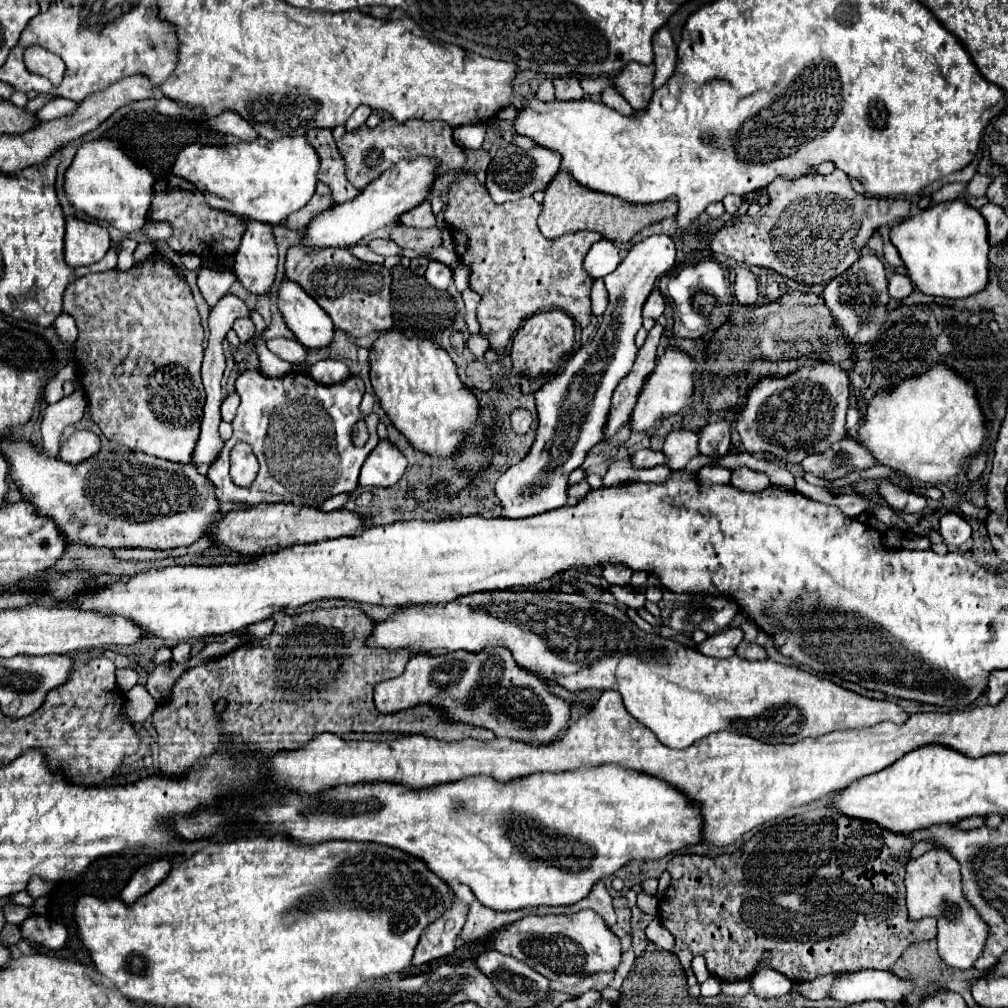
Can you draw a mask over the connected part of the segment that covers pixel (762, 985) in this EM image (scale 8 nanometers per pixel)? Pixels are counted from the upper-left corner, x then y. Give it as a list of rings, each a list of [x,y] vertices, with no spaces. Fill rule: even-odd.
[[[764,952],[760,960],[760,968],[752,976],[752,992],[762,998],[778,998],[791,992],[793,982],[788,980],[782,972],[774,970],[770,964],[770,952]]]

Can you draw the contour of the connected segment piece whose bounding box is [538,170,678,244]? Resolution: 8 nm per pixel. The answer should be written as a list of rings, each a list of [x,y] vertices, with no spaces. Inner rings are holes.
[[[558,172],[548,188],[544,190],[544,202],[542,202],[542,214],[538,216],[538,226],[540,232],[546,238],[558,238],[570,232],[580,232],[580,230],[592,230],[602,234],[606,240],[612,242],[630,242],[642,228],[662,222],[664,218],[670,218],[678,212],[678,202],[674,200],[664,200],[656,204],[630,204],[624,202],[616,196],[610,194],[600,194],[594,190],[588,190],[568,178],[566,172]]]

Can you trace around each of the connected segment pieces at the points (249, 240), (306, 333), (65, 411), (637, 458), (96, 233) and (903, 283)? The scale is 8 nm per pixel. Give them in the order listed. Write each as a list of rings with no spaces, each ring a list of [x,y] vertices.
[[[246,218],[244,236],[234,258],[234,272],[240,284],[252,294],[268,294],[274,284],[278,264],[272,226]]]
[[[284,278],[278,286],[278,310],[296,340],[306,348],[324,348],[332,342],[334,324],[330,316],[294,282]]]
[[[86,396],[84,398],[62,398],[56,404],[48,404],[44,408],[44,420],[42,420],[42,440],[44,440],[44,452],[52,458],[60,456],[60,434],[66,426],[76,424],[82,420],[86,408]]]
[[[638,450],[632,454],[632,464],[636,468],[654,468],[654,466],[664,466],[666,456],[662,452],[654,450]]]
[[[74,216],[66,218],[66,246],[64,260],[68,266],[90,266],[104,258],[110,248],[110,236],[104,226],[78,220]]]
[[[896,272],[896,274],[892,274],[888,288],[890,288],[890,296],[894,300],[904,300],[914,290],[914,284],[912,284],[912,280],[908,276]]]

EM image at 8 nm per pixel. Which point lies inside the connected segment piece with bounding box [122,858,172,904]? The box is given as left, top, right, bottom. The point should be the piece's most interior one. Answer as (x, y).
(142, 880)

